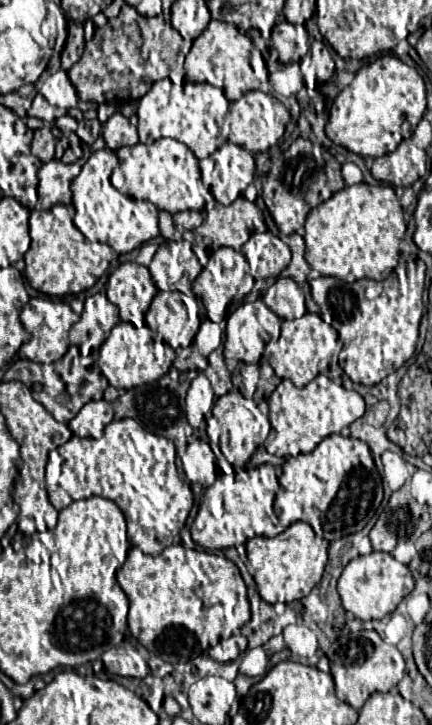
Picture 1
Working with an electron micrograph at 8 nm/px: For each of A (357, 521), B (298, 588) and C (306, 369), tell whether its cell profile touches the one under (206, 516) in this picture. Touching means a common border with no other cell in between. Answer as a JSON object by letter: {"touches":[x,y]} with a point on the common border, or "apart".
{"A":{"touches":[275,494]},"B":{"touches":[263,536]},"C":"apart"}

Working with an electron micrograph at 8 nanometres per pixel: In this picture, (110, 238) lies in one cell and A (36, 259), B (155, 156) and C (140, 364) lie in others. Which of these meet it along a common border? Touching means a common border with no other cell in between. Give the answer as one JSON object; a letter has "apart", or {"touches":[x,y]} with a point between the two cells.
{"A":{"touches":[85,236]},"B":{"touches":[126,194]},"C":"apart"}

